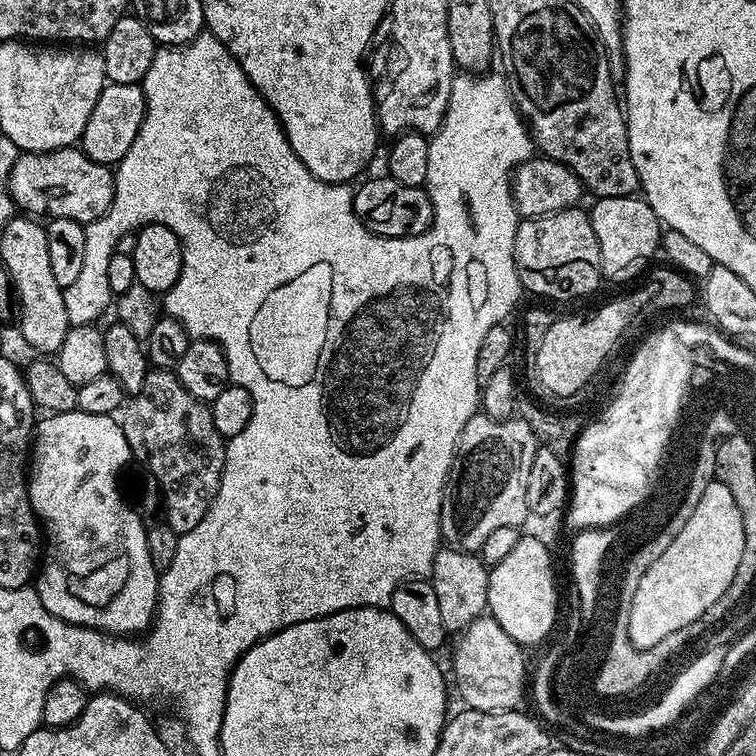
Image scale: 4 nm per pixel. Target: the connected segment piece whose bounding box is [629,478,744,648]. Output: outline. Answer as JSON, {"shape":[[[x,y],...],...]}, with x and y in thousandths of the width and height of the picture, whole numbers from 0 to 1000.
{"shape":[[[943,632],[934,643],[918,680],[907,696],[897,701],[897,712],[886,717],[876,734],[854,754],[849,770],[839,780],[833,806],[832,844],[839,856],[870,854],[876,844],[922,823],[944,796],[960,784],[971,769],[976,743],[984,731],[984,687],[966,643]]]}

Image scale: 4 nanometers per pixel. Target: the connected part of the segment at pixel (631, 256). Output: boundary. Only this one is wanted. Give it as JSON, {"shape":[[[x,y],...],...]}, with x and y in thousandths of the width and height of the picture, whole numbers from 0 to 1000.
{"shape":[[[795,259],[780,275],[786,315],[791,315],[794,364],[800,372],[835,357],[840,349],[857,344],[876,323],[876,298],[856,265],[840,259]]]}

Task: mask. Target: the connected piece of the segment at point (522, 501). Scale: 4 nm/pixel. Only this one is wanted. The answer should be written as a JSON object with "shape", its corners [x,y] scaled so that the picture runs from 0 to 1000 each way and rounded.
{"shape":[[[631,548],[619,554],[603,587],[603,606],[598,610],[598,623],[593,626],[590,655],[582,676],[582,708],[591,724],[634,731],[643,712],[648,712],[653,701],[664,696],[688,698],[692,688],[700,687],[696,648],[701,638],[701,611],[706,611],[710,591],[706,569],[689,553],[655,556]]]}

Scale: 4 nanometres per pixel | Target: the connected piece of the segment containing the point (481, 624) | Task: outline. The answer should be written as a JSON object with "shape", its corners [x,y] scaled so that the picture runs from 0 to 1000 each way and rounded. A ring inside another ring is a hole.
{"shape":[[[648,812],[635,816],[620,831],[607,837],[603,864],[598,868],[598,889],[603,893],[603,910],[618,935],[639,942],[676,942],[689,935],[688,925],[696,921],[696,906],[701,899],[700,880],[693,880],[694,858]]]}

